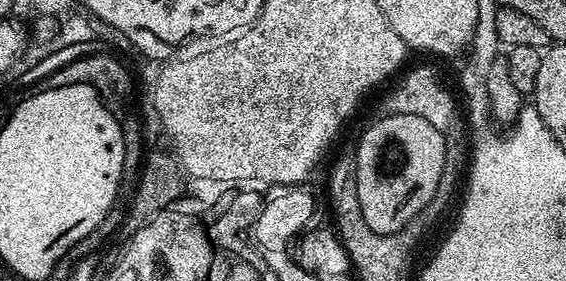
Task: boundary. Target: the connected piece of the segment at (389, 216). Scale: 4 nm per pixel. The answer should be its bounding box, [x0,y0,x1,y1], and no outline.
[353,114,448,234]

